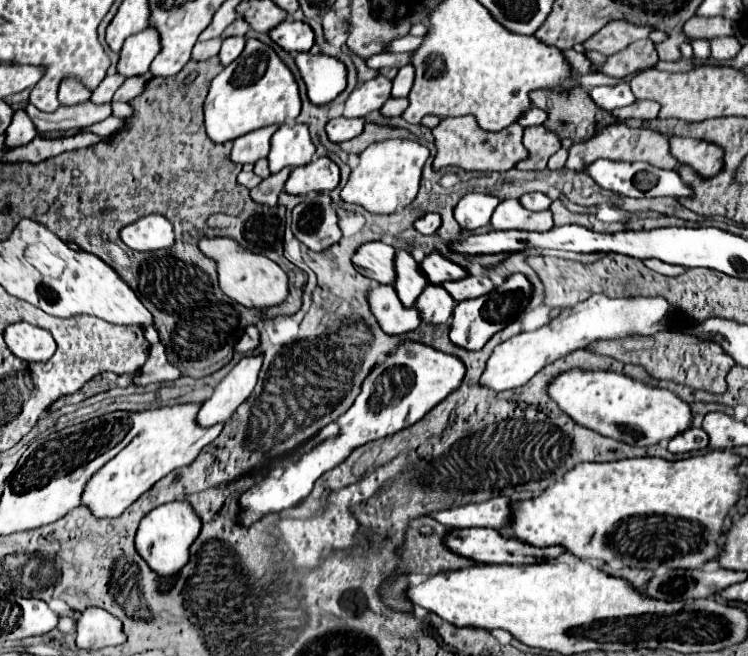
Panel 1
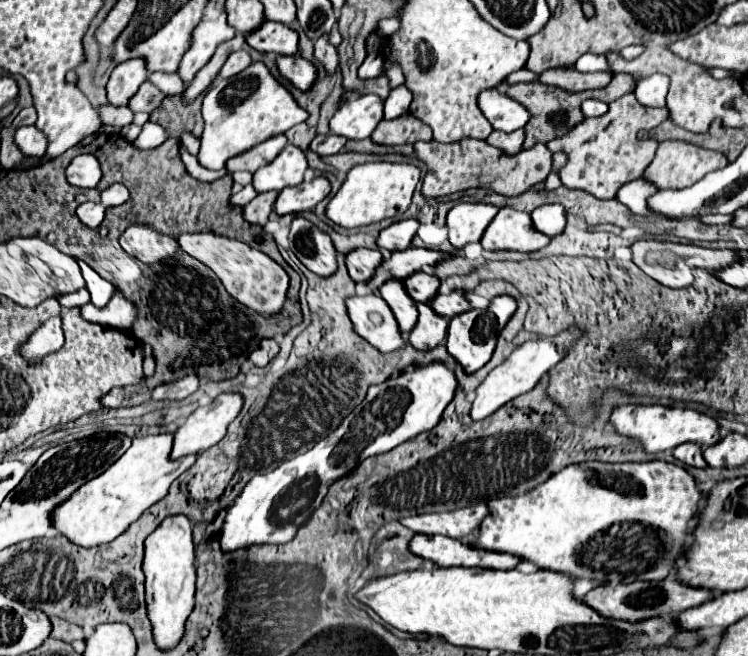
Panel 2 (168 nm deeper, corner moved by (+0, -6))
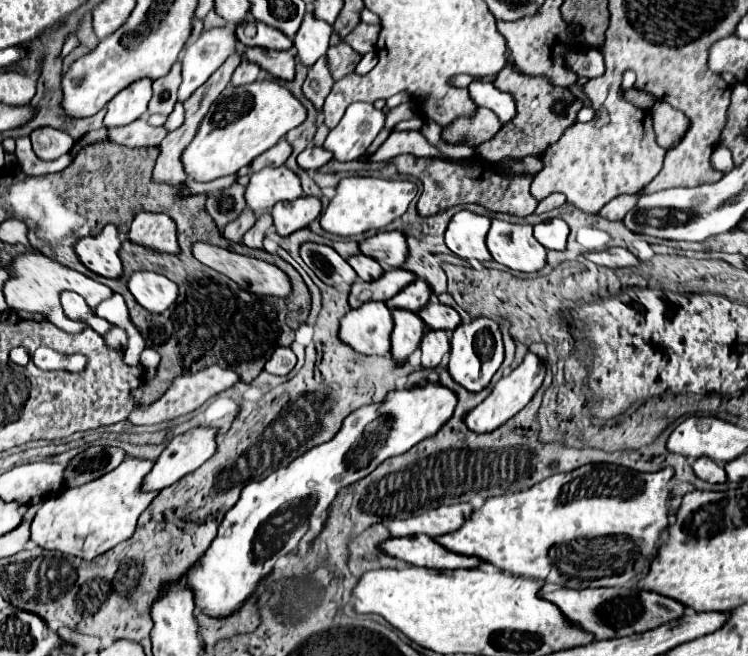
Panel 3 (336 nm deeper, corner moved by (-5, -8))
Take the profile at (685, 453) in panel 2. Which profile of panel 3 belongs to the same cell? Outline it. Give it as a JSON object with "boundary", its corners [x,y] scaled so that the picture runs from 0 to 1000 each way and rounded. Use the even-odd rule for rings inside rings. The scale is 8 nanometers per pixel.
{"boundary":[[[934,697],[934,700],[929,700],[924,712],[926,712],[929,724],[932,724],[934,730],[940,730],[940,733],[948,733],[948,736],[967,736],[967,733],[972,733],[967,712],[959,709],[956,703],[951,703],[948,697]]]}

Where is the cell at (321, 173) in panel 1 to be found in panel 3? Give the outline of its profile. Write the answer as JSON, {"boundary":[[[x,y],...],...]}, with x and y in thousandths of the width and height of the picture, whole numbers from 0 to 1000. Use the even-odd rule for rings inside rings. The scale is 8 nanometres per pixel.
{"boundary":[[[400,300],[394,306],[373,306],[365,316],[365,337],[373,358],[386,358],[402,346],[410,346],[429,325],[426,300]]]}

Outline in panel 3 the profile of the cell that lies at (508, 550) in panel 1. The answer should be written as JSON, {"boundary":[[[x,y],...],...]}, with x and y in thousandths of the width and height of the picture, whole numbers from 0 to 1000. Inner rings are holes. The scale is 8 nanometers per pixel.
{"boundary":[[[525,819],[509,831],[517,846],[539,852],[557,864],[582,864],[582,867],[635,867],[646,855],[640,849],[619,849],[592,837],[576,819]]]}

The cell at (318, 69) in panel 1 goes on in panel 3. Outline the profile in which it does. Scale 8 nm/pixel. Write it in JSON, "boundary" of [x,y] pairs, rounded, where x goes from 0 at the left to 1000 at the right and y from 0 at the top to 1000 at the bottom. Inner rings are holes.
{"boundary":[[[328,75],[328,87],[341,93],[346,102],[360,108],[365,117],[378,123],[394,120],[394,87],[384,78],[360,78],[360,75]]]}

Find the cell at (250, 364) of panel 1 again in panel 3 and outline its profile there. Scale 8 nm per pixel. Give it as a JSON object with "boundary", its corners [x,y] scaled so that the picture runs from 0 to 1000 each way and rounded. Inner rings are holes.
{"boundary":[[[261,651],[231,666],[194,727],[191,745],[215,748],[269,712],[290,688],[290,657],[290,651]]]}

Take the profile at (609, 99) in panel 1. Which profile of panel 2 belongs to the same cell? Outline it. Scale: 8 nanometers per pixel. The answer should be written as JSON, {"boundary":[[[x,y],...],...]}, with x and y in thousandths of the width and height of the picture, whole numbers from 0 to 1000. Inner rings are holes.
{"boundary":[[[786,151],[778,157],[778,172],[781,178],[802,178],[813,169],[813,160],[805,157],[805,154],[797,154],[797,151]]]}

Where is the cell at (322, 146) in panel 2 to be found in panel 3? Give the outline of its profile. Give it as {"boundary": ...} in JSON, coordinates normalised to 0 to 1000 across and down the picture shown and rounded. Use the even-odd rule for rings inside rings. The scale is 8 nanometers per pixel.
{"boundary":[[[418,221],[418,224],[408,227],[405,233],[400,233],[397,248],[400,248],[400,255],[405,255],[405,258],[426,258],[426,255],[437,252],[443,242],[445,242],[445,236],[443,236],[437,227]]]}

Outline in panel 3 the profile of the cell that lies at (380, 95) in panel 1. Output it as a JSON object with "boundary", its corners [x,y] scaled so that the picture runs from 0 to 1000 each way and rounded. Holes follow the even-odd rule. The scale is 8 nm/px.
{"boundary":[[[469,157],[453,191],[440,200],[432,224],[453,245],[480,242],[512,194],[512,169],[501,166],[496,157]]]}

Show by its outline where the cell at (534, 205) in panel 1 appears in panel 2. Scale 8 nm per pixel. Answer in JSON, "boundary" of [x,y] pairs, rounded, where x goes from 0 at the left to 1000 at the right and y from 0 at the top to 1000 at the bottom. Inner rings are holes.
{"boundary":[[[725,313],[711,322],[711,340],[714,349],[722,352],[730,361],[743,361],[757,346],[757,328],[751,313]]]}

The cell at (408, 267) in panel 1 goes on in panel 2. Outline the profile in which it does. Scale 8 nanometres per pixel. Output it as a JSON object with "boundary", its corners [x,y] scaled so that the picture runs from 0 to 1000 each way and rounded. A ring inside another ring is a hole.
{"boundary":[[[516,428],[508,438],[508,450],[511,456],[519,462],[519,468],[524,471],[532,498],[537,508],[548,508],[551,498],[556,495],[559,486],[559,474],[556,474],[556,462],[545,453],[545,447],[540,444],[537,428]]]}

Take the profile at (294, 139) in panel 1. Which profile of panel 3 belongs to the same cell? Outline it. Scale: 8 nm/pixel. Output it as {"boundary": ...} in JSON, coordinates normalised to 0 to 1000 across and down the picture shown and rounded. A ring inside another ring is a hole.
{"boundary":[[[376,252],[338,264],[328,303],[330,313],[346,328],[352,322],[360,322],[370,306],[392,306],[402,297],[405,288],[400,270],[389,258]]]}

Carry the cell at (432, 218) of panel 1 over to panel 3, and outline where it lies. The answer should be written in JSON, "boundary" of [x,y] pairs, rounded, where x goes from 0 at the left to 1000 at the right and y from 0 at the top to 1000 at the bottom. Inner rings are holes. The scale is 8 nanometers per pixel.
{"boundary":[[[509,352],[480,373],[483,386],[499,392],[515,407],[536,407],[544,395],[544,358],[539,352]]]}

